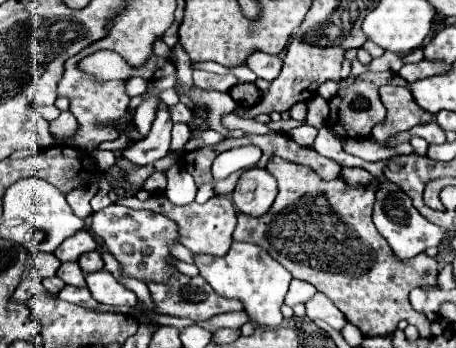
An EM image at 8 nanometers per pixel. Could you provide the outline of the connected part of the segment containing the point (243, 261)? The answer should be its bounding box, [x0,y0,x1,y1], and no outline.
[194,243,292,327]

